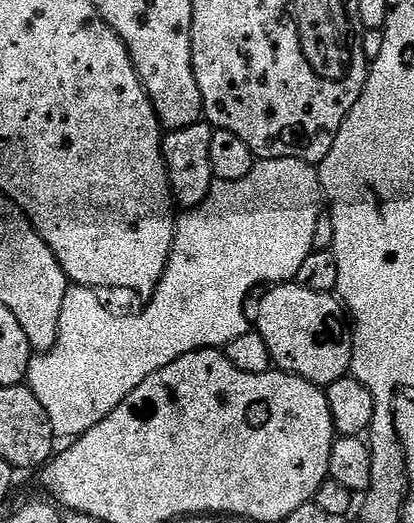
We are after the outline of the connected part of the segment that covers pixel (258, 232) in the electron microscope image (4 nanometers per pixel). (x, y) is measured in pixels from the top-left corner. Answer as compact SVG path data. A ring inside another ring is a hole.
M267 158L256 161L253 165L253 171L243 180L235 180L234 182L214 181L206 198L198 206L186 209L182 213L185 214L182 218L180 215L176 219L177 231L173 233L173 251L169 253L167 268L159 280L157 289L148 299L148 302L150 301L149 307L142 314L135 315L134 318L120 318L119 315L112 314L101 303L102 295L98 291L88 286L70 285L67 296L63 296L63 312L59 312L59 332L57 333L55 348L38 353L30 358L27 379L29 390L35 392L35 400L39 400L39 404L43 404L43 408L47 411L47 417L51 419L53 433L58 439L80 438L91 428L95 428L95 424L99 424L99 420L103 420L108 414L115 412L115 408L119 408L119 404L123 400L127 400L127 396L131 396L131 392L135 392L135 388L139 388L139 384L143 384L143 380L147 380L147 376L167 368L175 360L179 360L179 356L187 356L196 350L223 348L227 344L231 344L231 340L236 340L237 337L250 333L251 318L250 315L249 318L245 315L245 301L248 300L249 293L256 286L274 286L294 281L300 265L314 251L316 225L325 208L325 206L322 206L321 180L316 170L318 169L312 163L295 160L294 158Z

